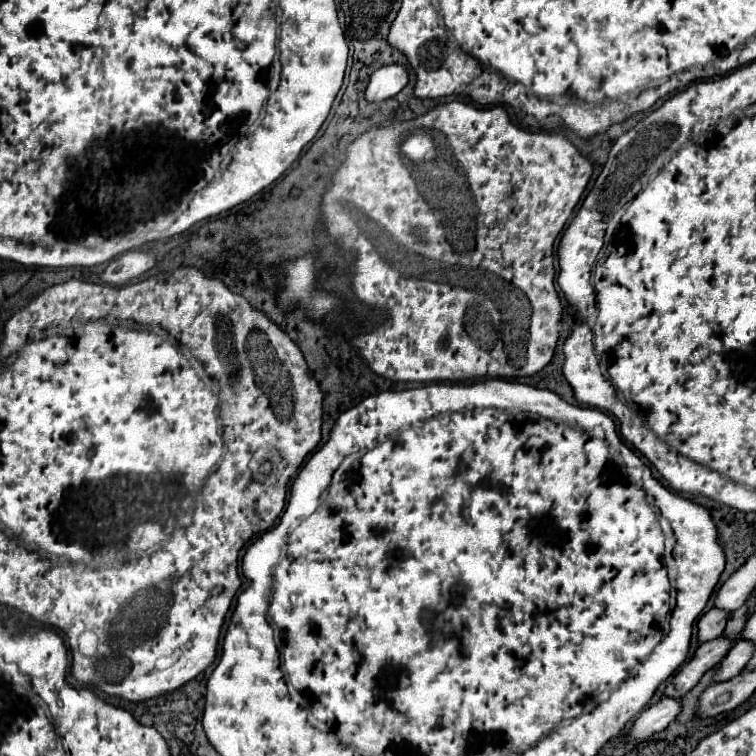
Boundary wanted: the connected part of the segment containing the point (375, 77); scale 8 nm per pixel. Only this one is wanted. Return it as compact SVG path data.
M398 63L386 65L372 73L364 97L368 103L380 103L380 101L392 99L396 93L400 93L406 83L408 83L408 73L402 65L398 65Z

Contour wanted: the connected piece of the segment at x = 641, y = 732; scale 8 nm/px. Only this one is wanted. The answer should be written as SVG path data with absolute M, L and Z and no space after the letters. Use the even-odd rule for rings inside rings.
M668 697L660 699L656 705L652 705L650 709L644 709L638 715L638 719L630 727L630 731L622 737L622 743L642 741L658 731L664 731L676 719L678 713L680 713L680 701L668 699Z

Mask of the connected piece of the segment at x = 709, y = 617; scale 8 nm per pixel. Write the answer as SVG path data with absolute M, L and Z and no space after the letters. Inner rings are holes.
M710 609L698 621L698 643L706 643L718 639L724 633L728 613L722 609Z

